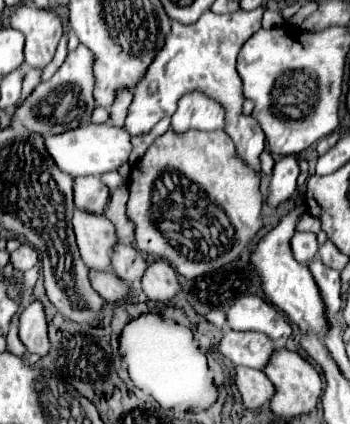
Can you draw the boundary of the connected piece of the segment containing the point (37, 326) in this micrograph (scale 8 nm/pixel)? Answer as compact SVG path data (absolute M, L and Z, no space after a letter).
M32 301L20 315L20 339L26 345L28 353L46 355L50 351L48 339L48 321L42 301Z

